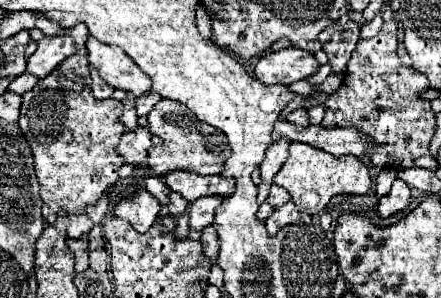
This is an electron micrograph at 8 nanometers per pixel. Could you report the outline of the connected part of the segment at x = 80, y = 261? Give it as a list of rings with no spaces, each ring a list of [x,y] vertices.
[[[68,239],[66,241],[70,251],[76,257],[76,273],[82,273],[88,269],[88,239]]]

